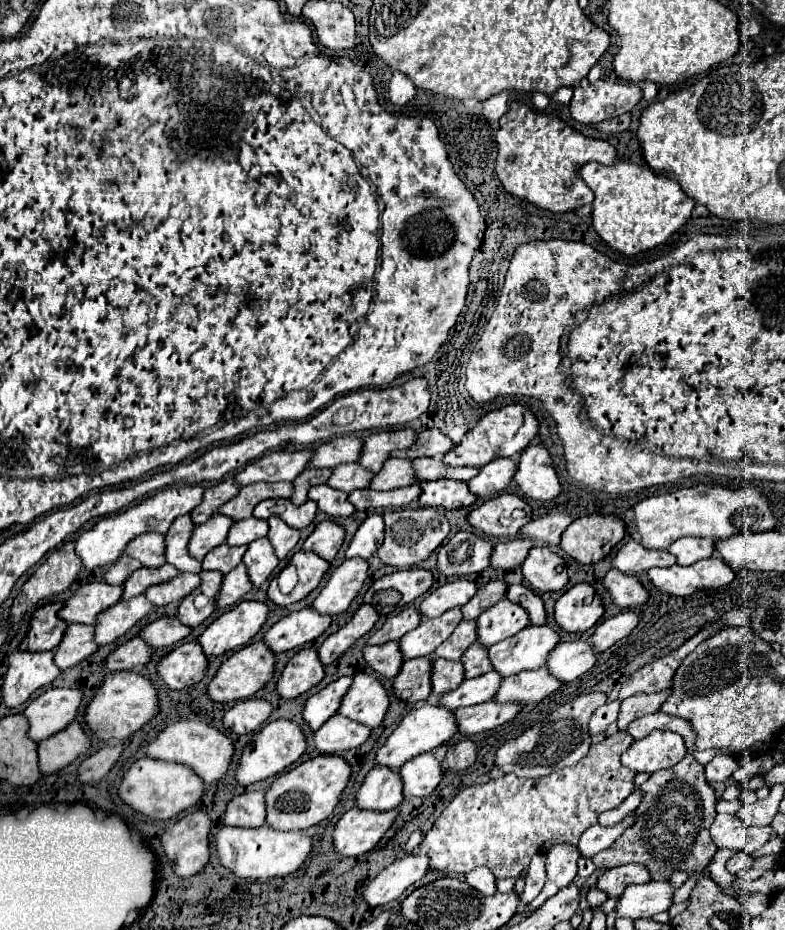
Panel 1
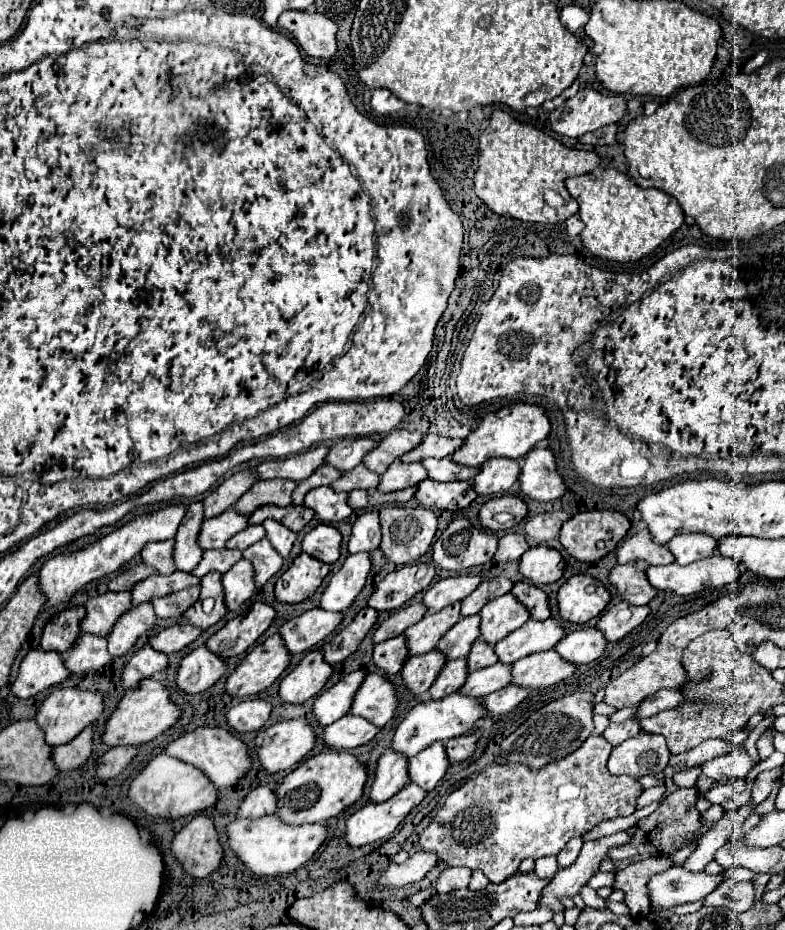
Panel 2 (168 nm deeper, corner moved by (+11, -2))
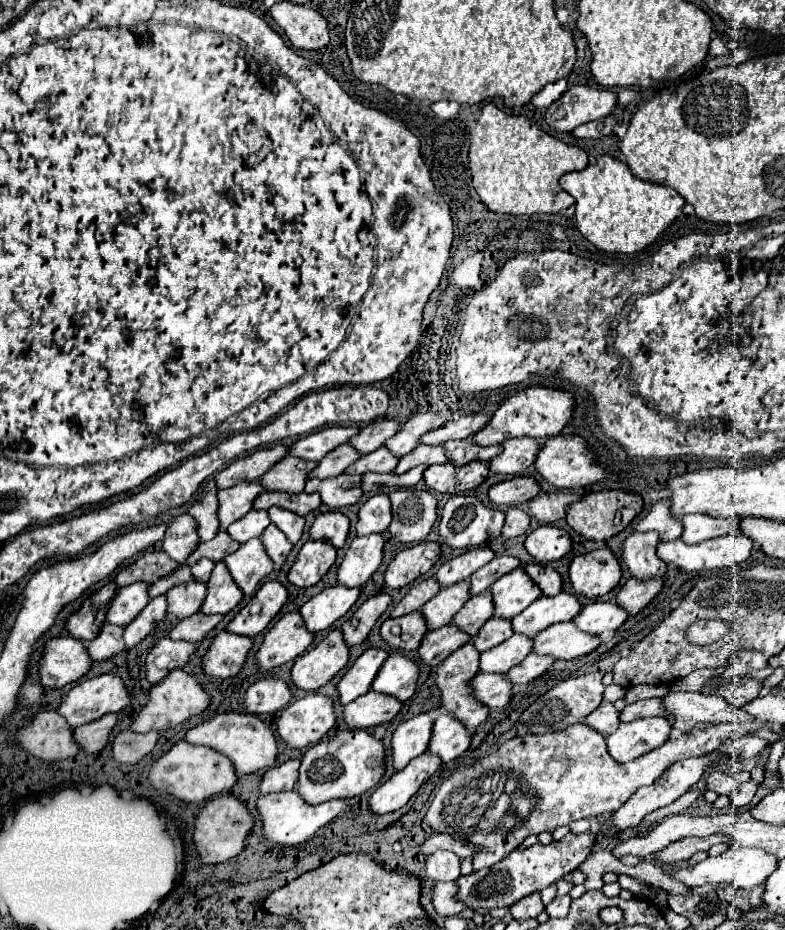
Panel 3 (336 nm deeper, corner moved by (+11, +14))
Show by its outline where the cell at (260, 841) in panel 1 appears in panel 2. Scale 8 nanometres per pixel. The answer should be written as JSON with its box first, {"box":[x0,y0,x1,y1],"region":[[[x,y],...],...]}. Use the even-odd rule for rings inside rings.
{"box":[226,816,326,876],"region":[[[262,816],[260,820],[234,820],[226,828],[226,838],[230,850],[236,858],[258,876],[276,876],[276,874],[290,874],[306,864],[320,844],[326,840],[326,826],[324,824],[304,824],[304,826],[288,826],[274,816]]]}

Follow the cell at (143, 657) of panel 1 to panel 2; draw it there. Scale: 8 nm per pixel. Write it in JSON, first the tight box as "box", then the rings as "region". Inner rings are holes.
{"box":[122,644,168,688],"region":[[[148,644],[142,646],[132,654],[132,658],[124,664],[122,670],[122,686],[124,688],[136,688],[140,680],[150,678],[154,672],[164,670],[168,664],[168,656],[162,652],[156,652]]]}

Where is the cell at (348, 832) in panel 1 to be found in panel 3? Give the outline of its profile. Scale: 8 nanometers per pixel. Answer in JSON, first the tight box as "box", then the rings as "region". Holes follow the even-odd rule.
{"box":[370,752,442,814],"region":[[[424,752],[414,758],[404,770],[396,772],[388,782],[378,786],[370,798],[370,808],[376,814],[388,814],[402,808],[418,788],[440,768],[442,760],[436,754]]]}

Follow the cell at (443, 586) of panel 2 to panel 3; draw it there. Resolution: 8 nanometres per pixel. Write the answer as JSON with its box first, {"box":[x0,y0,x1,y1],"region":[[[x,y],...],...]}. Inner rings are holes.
{"box":[436,548,494,586],"region":[[[472,548],[466,554],[460,554],[452,560],[448,560],[446,564],[442,564],[442,568],[436,574],[436,580],[440,582],[440,586],[450,586],[462,580],[468,580],[482,564],[488,564],[494,558],[494,552],[490,548]]]}

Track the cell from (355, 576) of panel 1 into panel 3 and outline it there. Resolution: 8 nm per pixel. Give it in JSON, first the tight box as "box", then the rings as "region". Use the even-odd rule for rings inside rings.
{"box":[338,534,384,588],"region":[[[368,534],[354,538],[338,568],[338,582],[348,588],[362,586],[378,570],[382,558],[384,558],[382,534]]]}

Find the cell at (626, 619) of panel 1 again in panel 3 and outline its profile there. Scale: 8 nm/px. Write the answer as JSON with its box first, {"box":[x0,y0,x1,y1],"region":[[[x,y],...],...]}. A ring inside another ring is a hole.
{"box":[616,578,664,616],"region":[[[630,578],[620,588],[616,602],[620,602],[620,606],[630,612],[630,616],[634,616],[660,594],[662,586],[664,586],[664,578],[648,578],[648,580]]]}

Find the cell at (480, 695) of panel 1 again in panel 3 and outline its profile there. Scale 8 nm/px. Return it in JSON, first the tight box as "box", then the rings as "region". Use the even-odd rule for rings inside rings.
{"box":[480,634,532,672],"region":[[[512,634],[500,646],[482,652],[480,670],[482,672],[508,672],[512,666],[520,664],[532,652],[532,638],[526,634]]]}

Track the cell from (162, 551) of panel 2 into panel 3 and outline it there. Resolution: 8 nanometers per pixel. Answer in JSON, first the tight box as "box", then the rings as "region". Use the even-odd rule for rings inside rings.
{"box":[162,514,200,564],"region":[[[182,514],[182,516],[174,518],[174,522],[168,526],[166,536],[162,540],[164,552],[184,564],[186,558],[200,544],[200,536],[198,536],[196,528],[198,528],[198,524],[196,524],[196,520],[192,520],[190,514]]]}

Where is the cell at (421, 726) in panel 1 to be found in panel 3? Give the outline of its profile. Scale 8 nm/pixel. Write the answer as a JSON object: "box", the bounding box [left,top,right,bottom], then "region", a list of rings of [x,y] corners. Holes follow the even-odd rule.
{"box":[472,672,512,708],"region":[[[480,672],[476,680],[472,680],[472,688],[476,688],[476,698],[488,708],[504,708],[512,700],[512,682],[506,674],[484,674]]]}

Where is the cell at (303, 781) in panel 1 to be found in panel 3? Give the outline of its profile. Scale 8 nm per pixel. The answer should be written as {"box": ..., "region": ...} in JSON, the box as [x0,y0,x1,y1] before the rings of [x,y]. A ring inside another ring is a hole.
{"box":[298,730,386,804],"region":[[[342,730],[332,738],[324,738],[308,748],[302,756],[298,792],[310,804],[320,804],[334,798],[354,798],[374,788],[386,772],[386,750],[382,740],[366,730]]]}

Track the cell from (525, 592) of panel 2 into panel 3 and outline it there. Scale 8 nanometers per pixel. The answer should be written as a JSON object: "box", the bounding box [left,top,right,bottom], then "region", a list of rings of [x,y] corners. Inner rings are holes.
{"box":[526,564,562,596],"region":[[[528,564],[526,572],[542,588],[544,596],[556,596],[558,592],[562,592],[562,576],[554,568],[542,564]]]}

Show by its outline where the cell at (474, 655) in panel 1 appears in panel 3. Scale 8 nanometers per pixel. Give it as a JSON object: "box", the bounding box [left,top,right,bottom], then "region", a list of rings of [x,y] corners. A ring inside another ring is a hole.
{"box":[474,618,514,652],"region":[[[490,618],[478,632],[478,636],[474,638],[474,646],[478,652],[490,650],[492,646],[498,646],[500,642],[508,640],[514,634],[512,630],[512,620],[508,618]]]}

